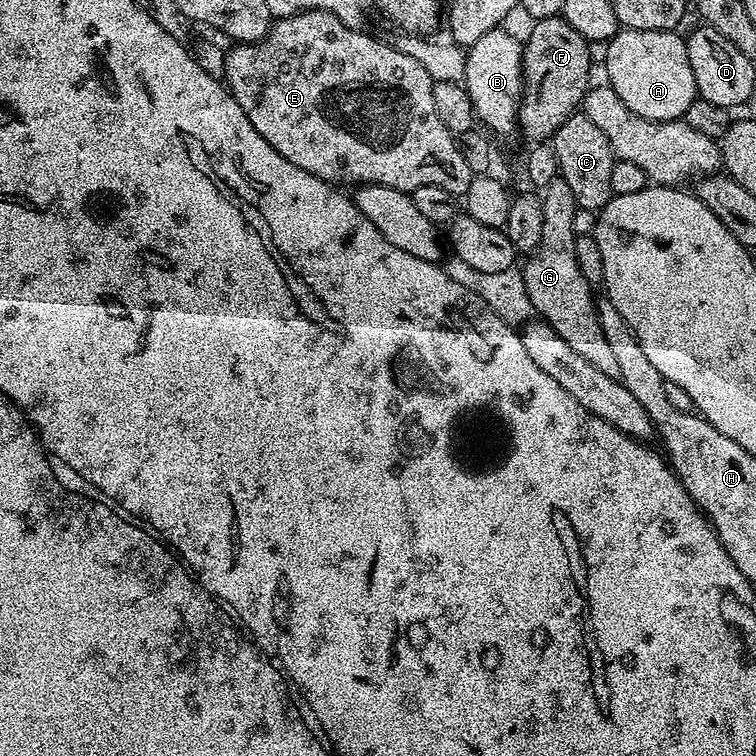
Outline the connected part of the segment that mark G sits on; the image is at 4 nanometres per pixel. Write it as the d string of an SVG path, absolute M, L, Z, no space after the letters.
M551 180L542 190L542 242L525 259L528 261L522 264L526 291L530 296L532 311L539 319L550 325L575 352L582 354L586 362L598 366L602 374L610 374L610 378L619 380L618 362L598 322L597 297L592 296L593 285L582 278L578 258L574 258L574 242L577 238L574 230L575 209L574 194L564 180Z

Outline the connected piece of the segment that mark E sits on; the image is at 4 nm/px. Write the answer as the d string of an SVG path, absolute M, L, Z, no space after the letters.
M310 10L309 12L299 12L293 16L281 16L273 23L271 30L268 31L268 36L264 40L260 40L256 44L237 43L235 46L232 46L232 48L229 47L227 49L226 66L224 67L226 87L238 102L238 106L242 106L242 110L246 110L246 118L250 118L250 126L254 126L254 130L258 130L258 134L262 134L262 138L266 138L266 142L270 142L270 146L274 146L274 150L278 150L278 154L282 154L282 158L286 158L286 162L294 162L294 166L298 166L302 170L306 170L318 178L322 178L329 182L340 182L336 180L353 180L353 185L356 186L361 184L381 184L382 186L390 186L394 190L409 194L418 186L442 186L442 190L450 190L452 196L457 198L463 197L466 186L470 186L474 174L470 170L470 166L466 166L466 158L460 153L460 148L454 142L450 130L446 130L446 126L442 126L442 118L438 118L438 110L434 110L434 94L432 93L434 81L430 74L422 68L422 63L415 61L414 58L407 54L402 54L399 50L394 50L393 46L383 39L379 40L376 36L367 36L366 33L367 31L346 26L346 22L342 22L337 16L330 14L326 10Z

